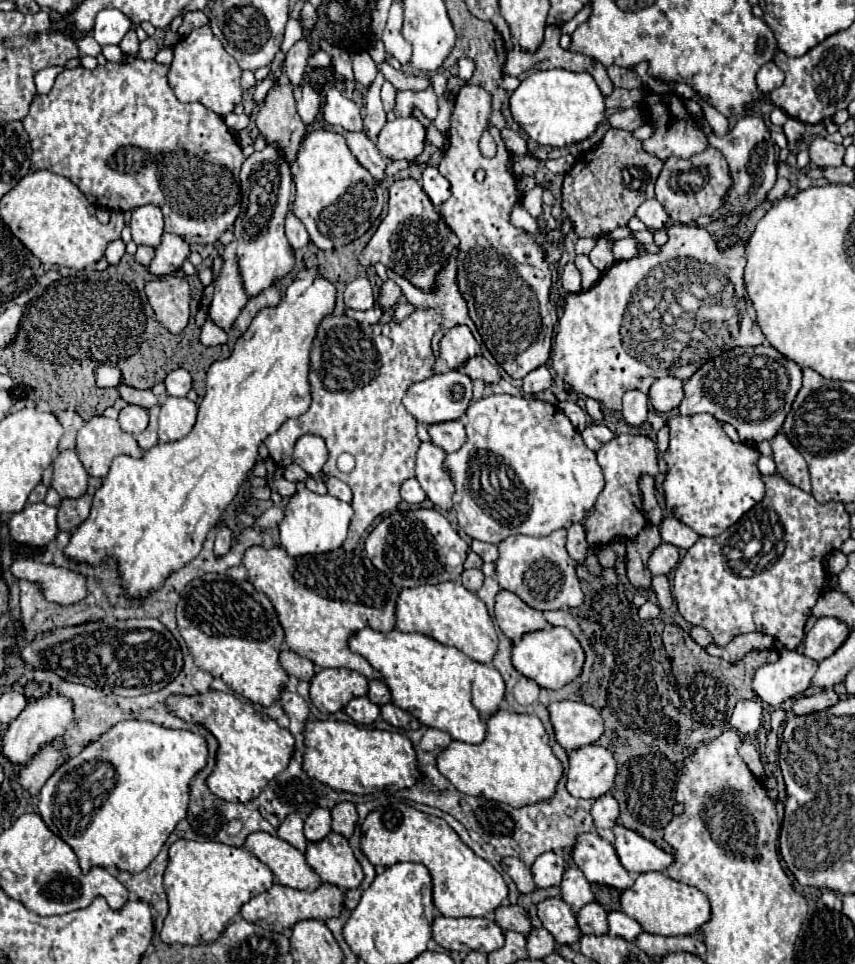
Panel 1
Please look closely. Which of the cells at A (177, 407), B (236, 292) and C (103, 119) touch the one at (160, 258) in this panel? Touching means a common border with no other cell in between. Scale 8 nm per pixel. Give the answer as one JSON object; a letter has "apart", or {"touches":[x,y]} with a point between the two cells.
{"A":"apart","B":"apart","C":{"touches":[178,235]}}

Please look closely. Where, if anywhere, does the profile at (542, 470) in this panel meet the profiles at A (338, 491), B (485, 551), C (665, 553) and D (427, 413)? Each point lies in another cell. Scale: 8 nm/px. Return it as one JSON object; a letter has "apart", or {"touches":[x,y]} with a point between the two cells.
{"A":"apart","B":{"touches":[485,541]},"C":"apart","D":{"touches":[466,409]}}

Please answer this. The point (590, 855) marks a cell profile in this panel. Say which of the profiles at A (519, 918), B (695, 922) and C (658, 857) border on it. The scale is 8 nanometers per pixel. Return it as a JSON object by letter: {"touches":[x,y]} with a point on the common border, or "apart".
{"A":"apart","B":{"touches":[629,885]},"C":{"touches":[620,862]}}

